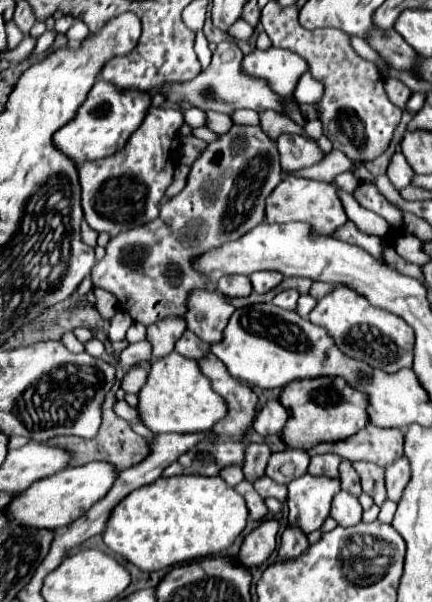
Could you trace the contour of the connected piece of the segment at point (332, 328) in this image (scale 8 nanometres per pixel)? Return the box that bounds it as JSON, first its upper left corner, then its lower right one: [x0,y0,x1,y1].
[309,286,415,372]

